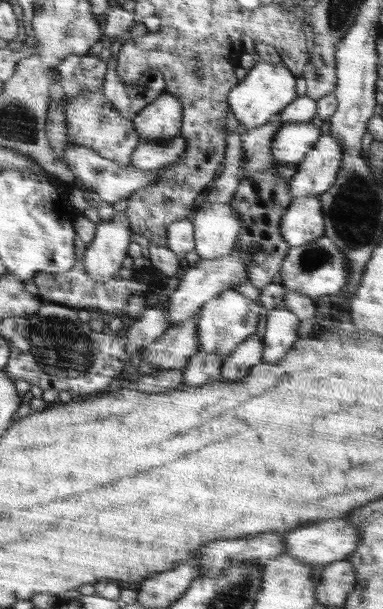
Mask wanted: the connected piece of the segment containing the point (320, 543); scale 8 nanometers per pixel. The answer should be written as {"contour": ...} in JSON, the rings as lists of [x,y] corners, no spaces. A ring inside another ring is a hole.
{"contour":[[[346,516],[346,518],[319,520],[288,530],[283,535],[283,542],[286,554],[302,563],[309,563],[309,565],[321,568],[333,561],[345,559],[348,554],[351,554],[359,542],[359,535],[357,527],[353,523],[349,523]]]}

